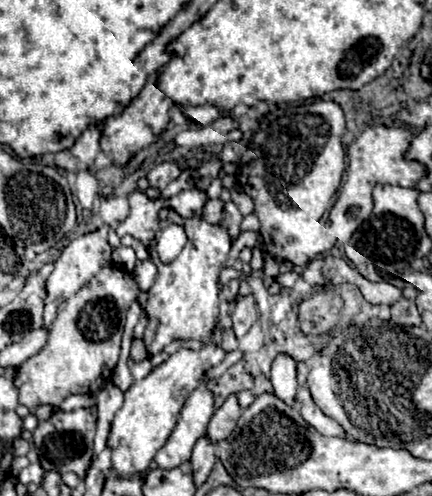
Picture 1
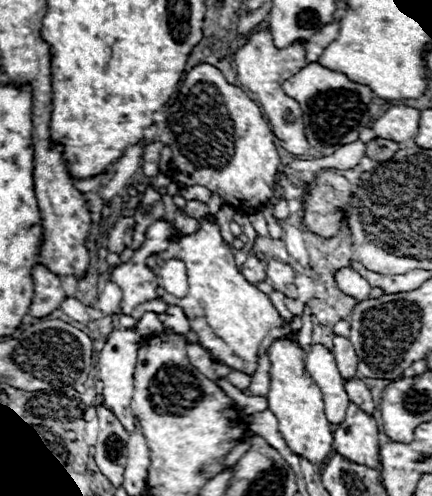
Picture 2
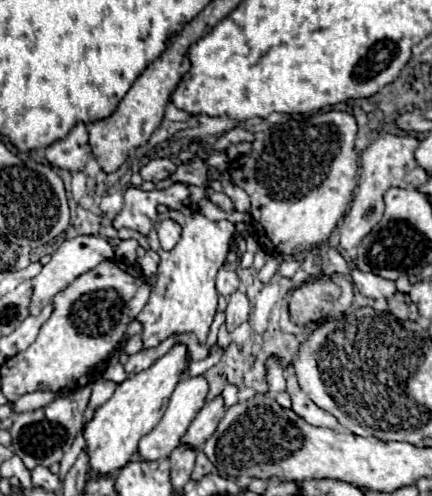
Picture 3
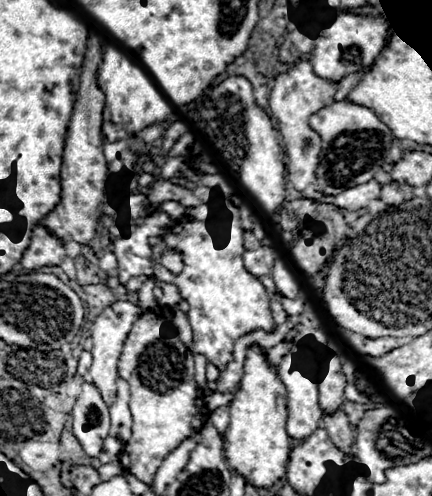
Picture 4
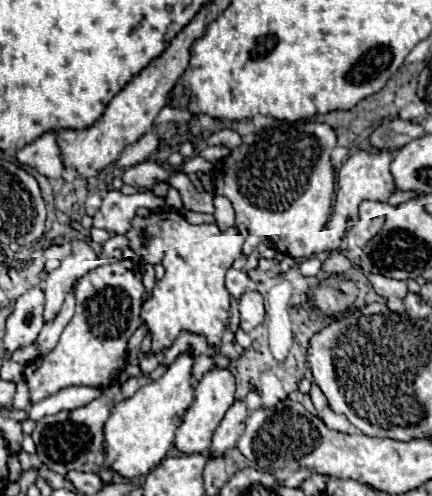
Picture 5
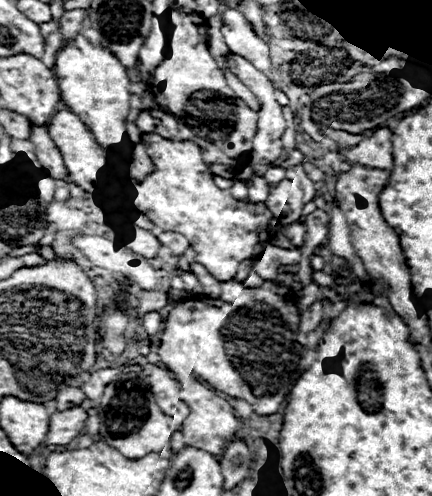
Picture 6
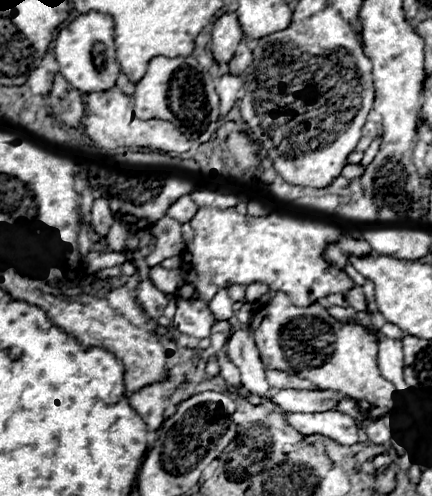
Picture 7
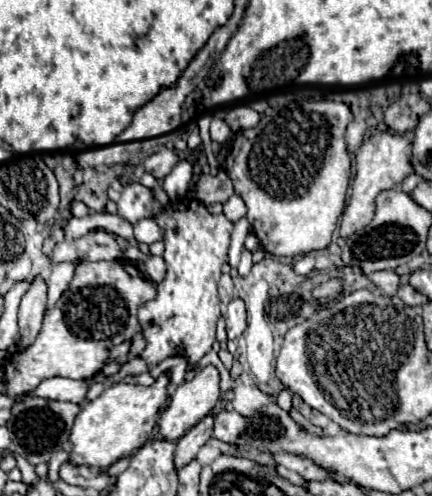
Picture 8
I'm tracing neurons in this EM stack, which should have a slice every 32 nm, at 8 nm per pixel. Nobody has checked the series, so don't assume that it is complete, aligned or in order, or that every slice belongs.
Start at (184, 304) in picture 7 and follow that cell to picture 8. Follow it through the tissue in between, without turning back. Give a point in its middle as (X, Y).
(136, 206)

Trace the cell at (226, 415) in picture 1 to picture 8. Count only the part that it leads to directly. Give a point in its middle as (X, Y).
(187, 448)

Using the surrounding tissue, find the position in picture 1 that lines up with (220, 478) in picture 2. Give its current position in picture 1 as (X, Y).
(54, 408)

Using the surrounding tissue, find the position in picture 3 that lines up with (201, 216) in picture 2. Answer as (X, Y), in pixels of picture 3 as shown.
(225, 213)

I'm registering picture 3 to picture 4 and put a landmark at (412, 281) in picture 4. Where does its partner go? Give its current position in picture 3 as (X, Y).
(379, 388)

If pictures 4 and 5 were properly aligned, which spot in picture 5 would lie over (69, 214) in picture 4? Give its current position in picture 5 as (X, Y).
(89, 140)

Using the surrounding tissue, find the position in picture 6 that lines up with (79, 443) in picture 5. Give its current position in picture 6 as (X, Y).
(112, 29)

